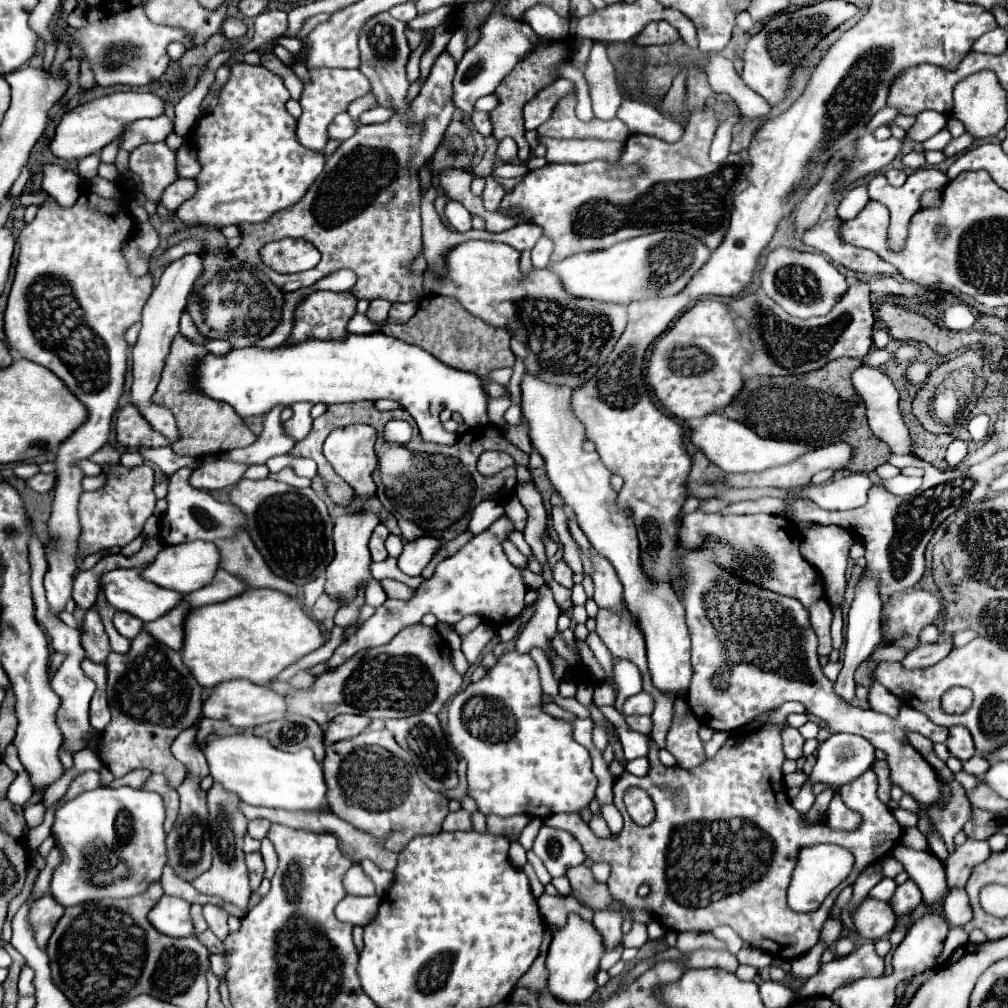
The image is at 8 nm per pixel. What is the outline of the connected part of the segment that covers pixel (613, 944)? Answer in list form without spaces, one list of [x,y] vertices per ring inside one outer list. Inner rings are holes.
[[[607,910],[595,912],[593,926],[595,926],[597,932],[603,936],[605,950],[615,950],[615,948],[621,944],[621,938],[623,938],[621,922],[623,922],[623,916],[621,916],[621,914],[607,912]]]

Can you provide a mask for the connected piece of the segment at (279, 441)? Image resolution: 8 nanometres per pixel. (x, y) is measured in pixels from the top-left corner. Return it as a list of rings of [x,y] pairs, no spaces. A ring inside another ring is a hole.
[[[273,408],[273,412],[267,414],[267,418],[263,422],[263,430],[261,430],[261,434],[257,436],[257,440],[251,446],[247,446],[247,448],[235,448],[231,452],[221,454],[219,458],[251,466],[251,464],[265,464],[273,456],[287,454],[289,448],[293,448],[295,440],[291,440],[283,432],[281,418],[279,418],[281,410],[283,408]]]

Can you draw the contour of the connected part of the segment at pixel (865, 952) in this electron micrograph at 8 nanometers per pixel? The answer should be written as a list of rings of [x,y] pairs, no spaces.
[[[873,942],[863,944],[845,958],[835,958],[829,964],[823,964],[815,976],[811,976],[801,988],[801,996],[831,996],[833,988],[845,984],[845,978],[863,978],[863,976],[883,976],[885,960],[877,956]]]

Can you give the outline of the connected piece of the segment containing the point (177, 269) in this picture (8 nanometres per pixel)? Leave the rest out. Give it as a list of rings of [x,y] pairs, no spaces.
[[[187,254],[181,260],[169,264],[161,278],[159,284],[155,286],[153,294],[149,296],[145,308],[143,308],[143,328],[139,332],[139,340],[133,346],[133,386],[131,386],[131,396],[133,396],[133,404],[139,406],[141,414],[147,418],[147,422],[155,428],[161,430],[161,434],[165,434],[169,440],[177,440],[177,428],[175,428],[175,420],[173,414],[167,408],[161,408],[157,404],[151,402],[151,396],[161,380],[161,372],[165,366],[165,358],[169,356],[169,348],[173,338],[179,332],[179,318],[183,314],[187,296],[193,290],[193,284],[197,280],[197,276],[201,274],[201,256],[197,254]]]

